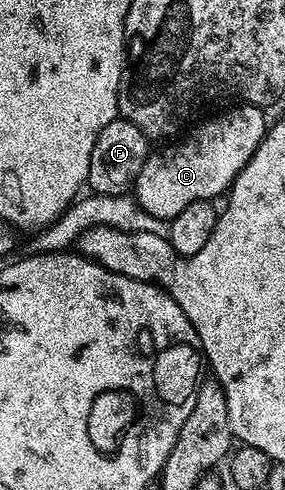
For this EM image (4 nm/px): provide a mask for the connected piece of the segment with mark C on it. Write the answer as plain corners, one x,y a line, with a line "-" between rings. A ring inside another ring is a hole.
242,102
231,107
235,108
197,125
191,136
164,143
148,155
145,166
141,166
141,174
135,179
133,195
153,218
169,222
181,214
185,206
226,193
249,158
253,158
269,127
269,119
263,113
266,111
258,104

